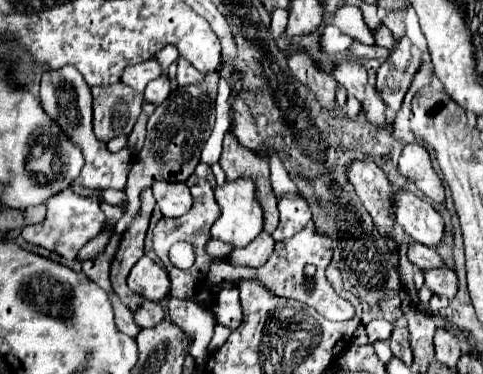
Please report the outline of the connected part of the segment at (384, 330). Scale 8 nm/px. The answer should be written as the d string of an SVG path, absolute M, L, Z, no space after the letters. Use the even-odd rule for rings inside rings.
M379 318L379 320L373 320L369 324L365 324L365 330L367 330L367 336L369 336L369 342L375 342L375 340L387 340L391 336L391 330L393 330L393 324Z

